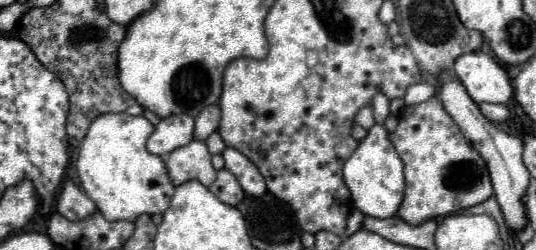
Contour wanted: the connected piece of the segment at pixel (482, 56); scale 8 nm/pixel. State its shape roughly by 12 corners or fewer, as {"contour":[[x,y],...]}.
{"contour":[[469,52],[455,72],[477,102],[509,104],[511,78],[495,58]]}

